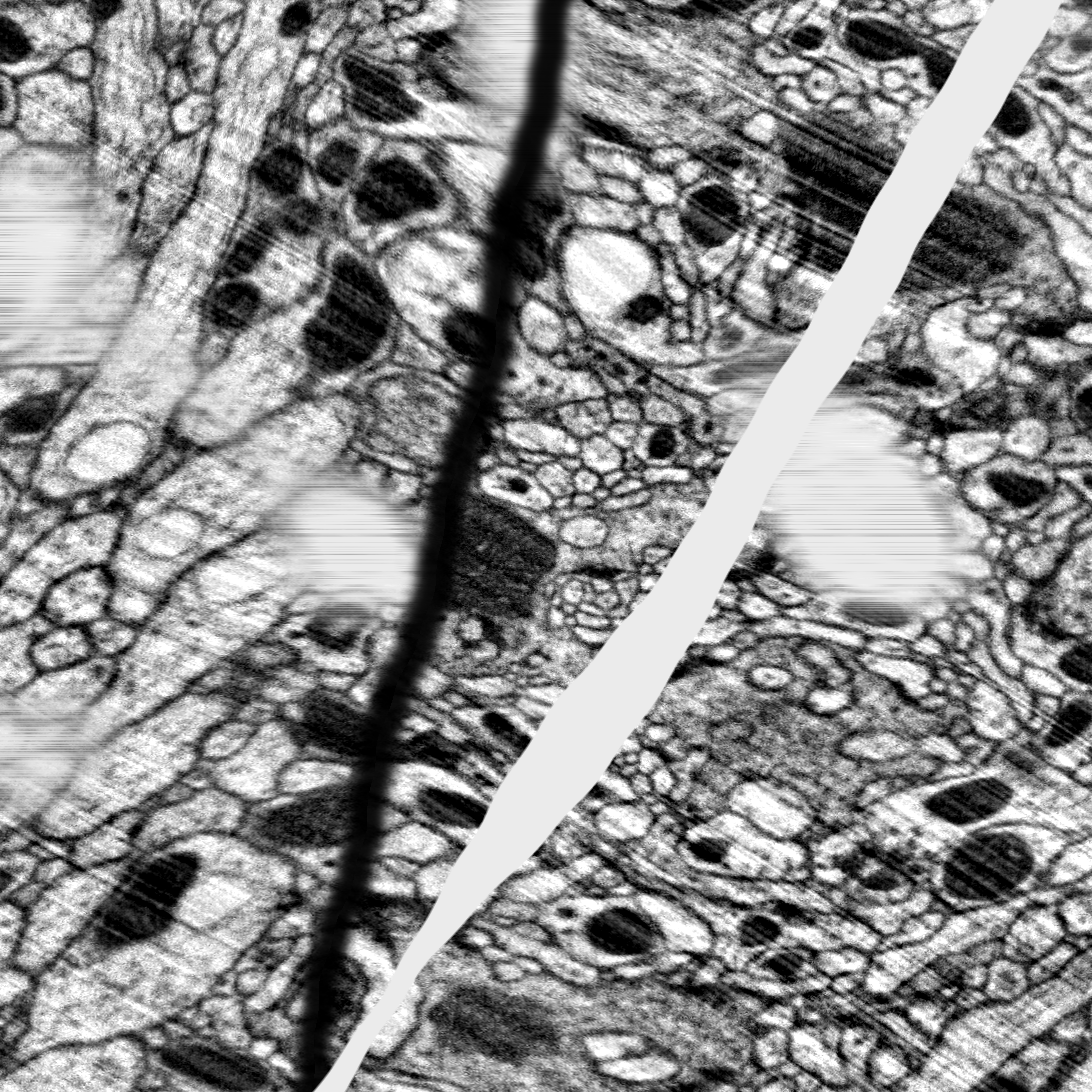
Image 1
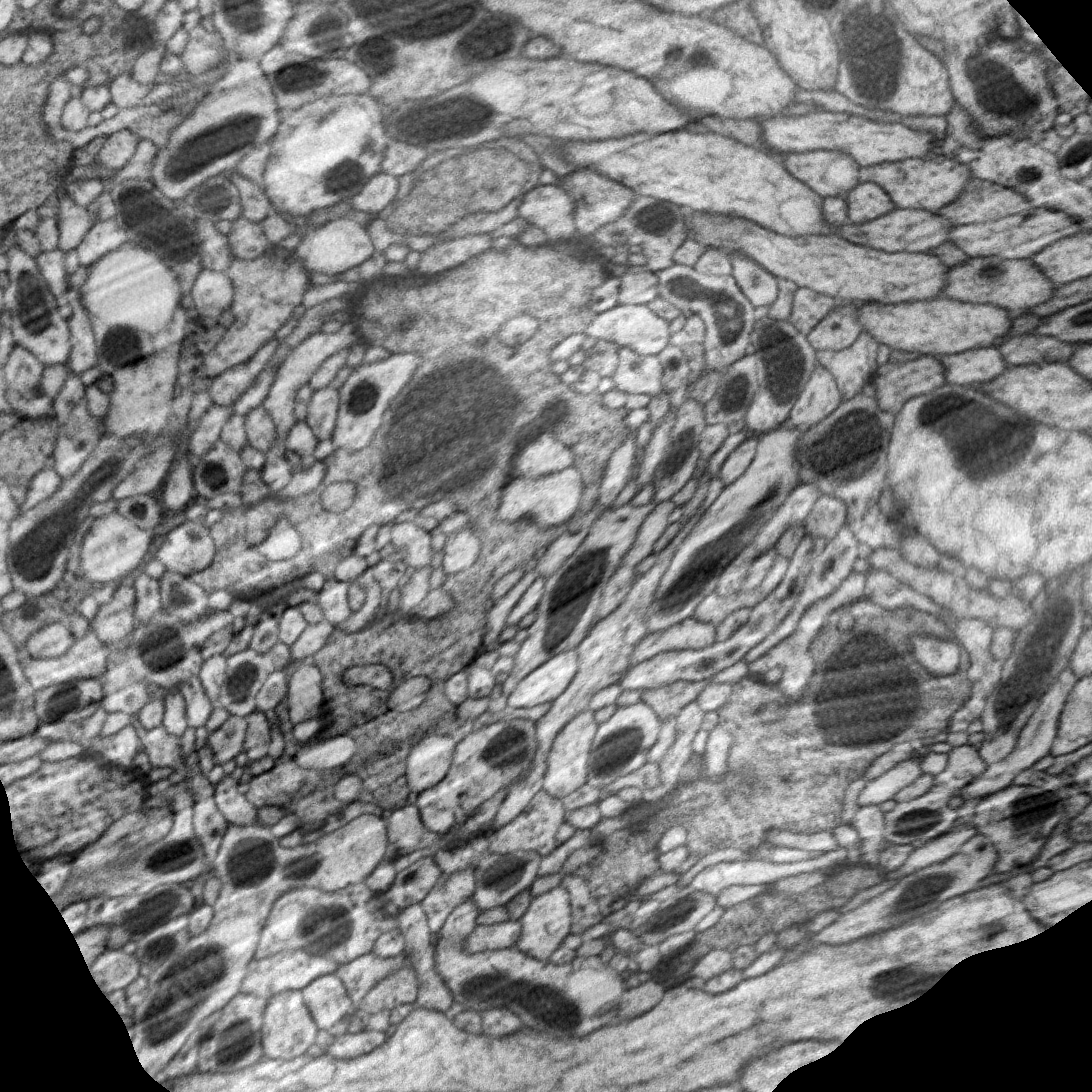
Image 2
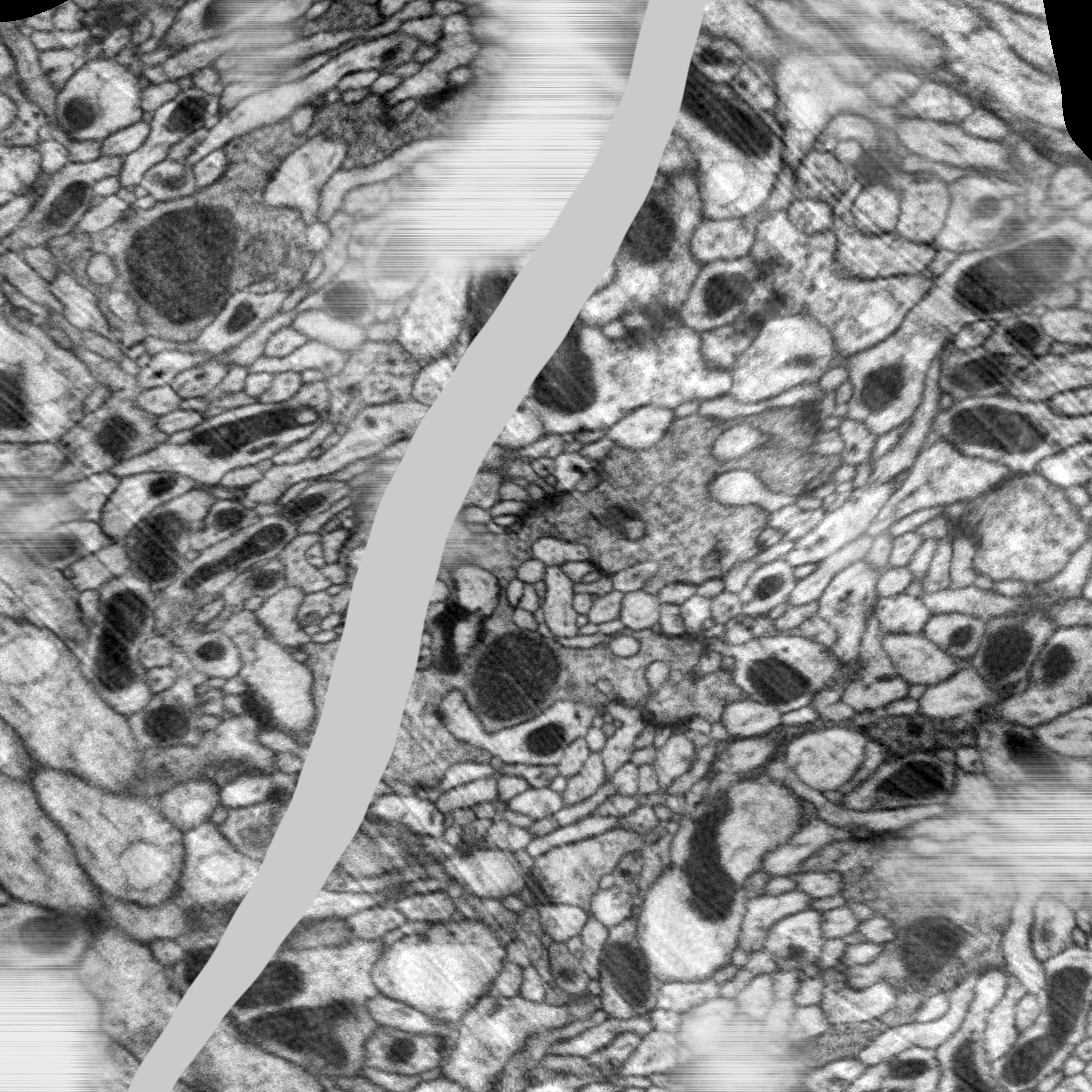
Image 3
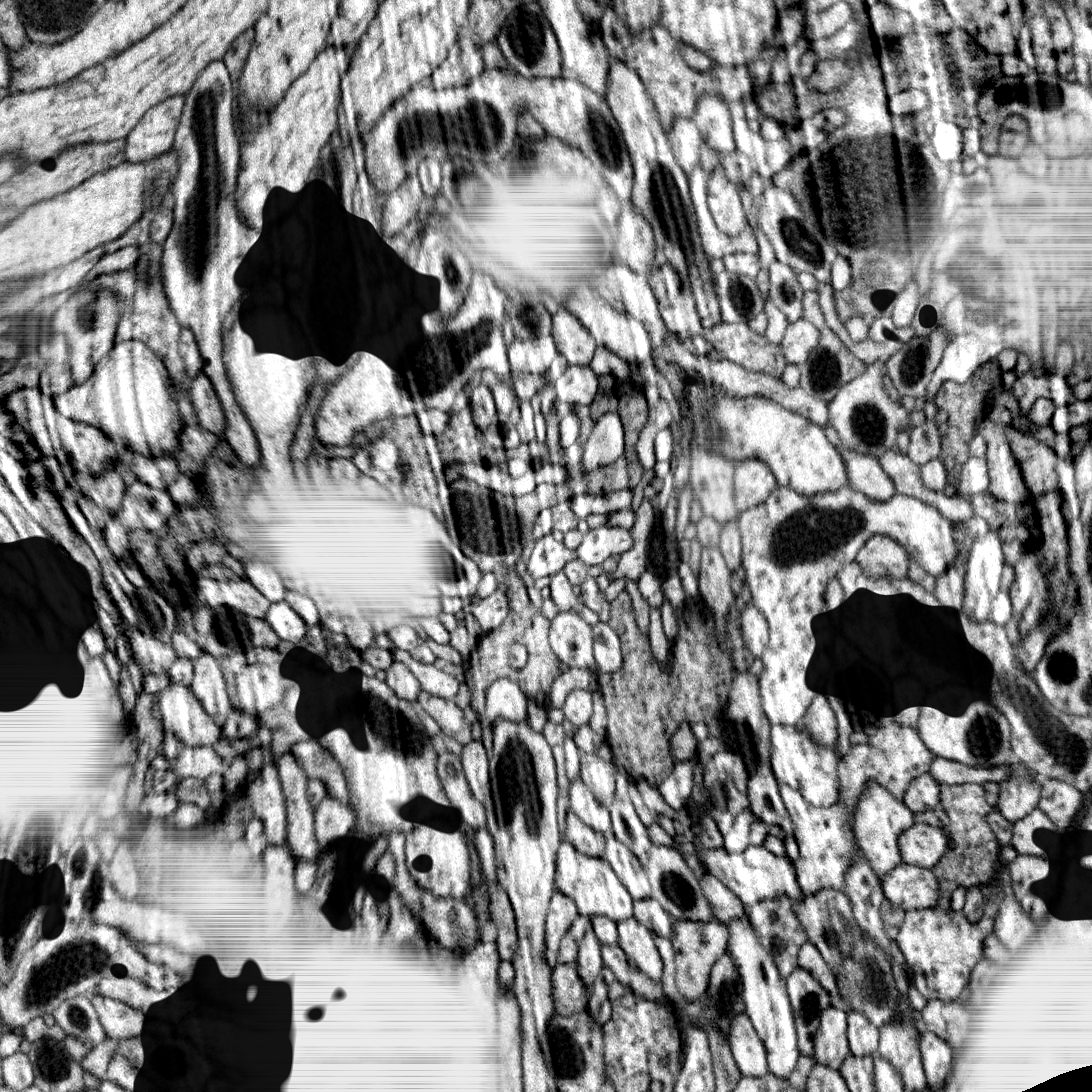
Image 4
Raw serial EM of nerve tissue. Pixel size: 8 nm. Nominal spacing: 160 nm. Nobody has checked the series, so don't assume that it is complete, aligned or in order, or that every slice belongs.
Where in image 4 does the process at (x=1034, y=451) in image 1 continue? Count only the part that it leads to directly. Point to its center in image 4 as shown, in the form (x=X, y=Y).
(x=562, y=911)

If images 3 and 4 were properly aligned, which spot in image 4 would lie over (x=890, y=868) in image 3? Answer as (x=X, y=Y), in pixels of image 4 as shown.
(x=315, y=900)

